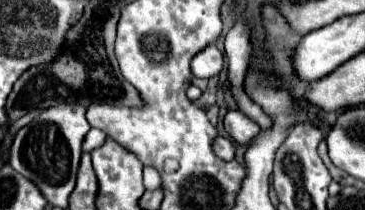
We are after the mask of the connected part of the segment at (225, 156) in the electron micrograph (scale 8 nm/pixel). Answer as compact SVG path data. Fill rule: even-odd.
M217 135L215 141L213 141L213 153L215 153L219 159L223 159L223 161L231 161L231 159L235 157L235 149L233 149L231 139Z

